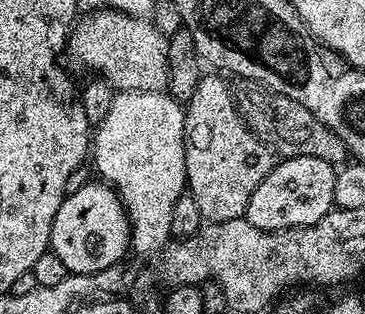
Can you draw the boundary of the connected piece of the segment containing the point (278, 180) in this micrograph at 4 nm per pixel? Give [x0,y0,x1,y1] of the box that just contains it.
[245,157,336,231]

